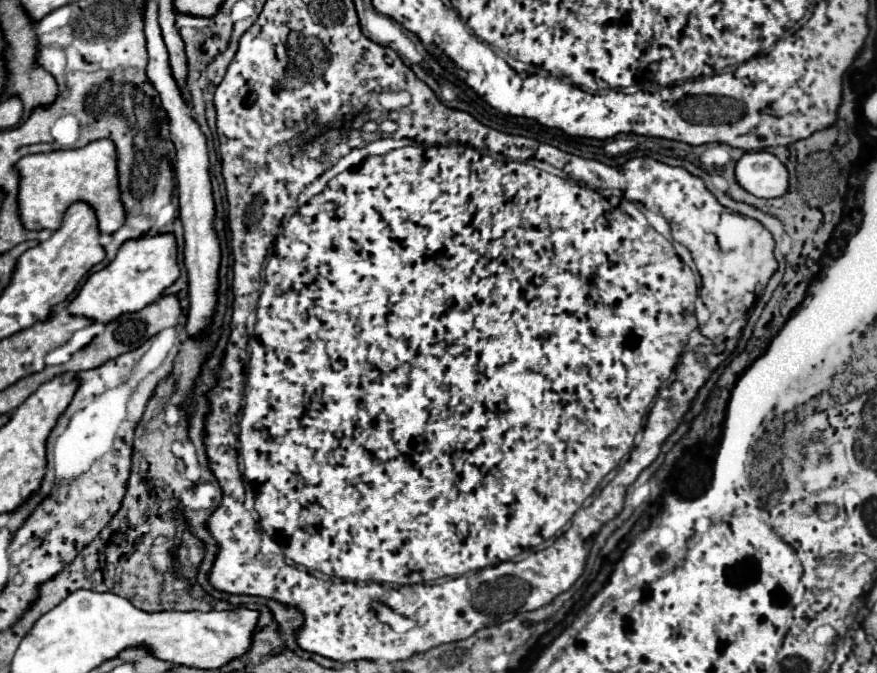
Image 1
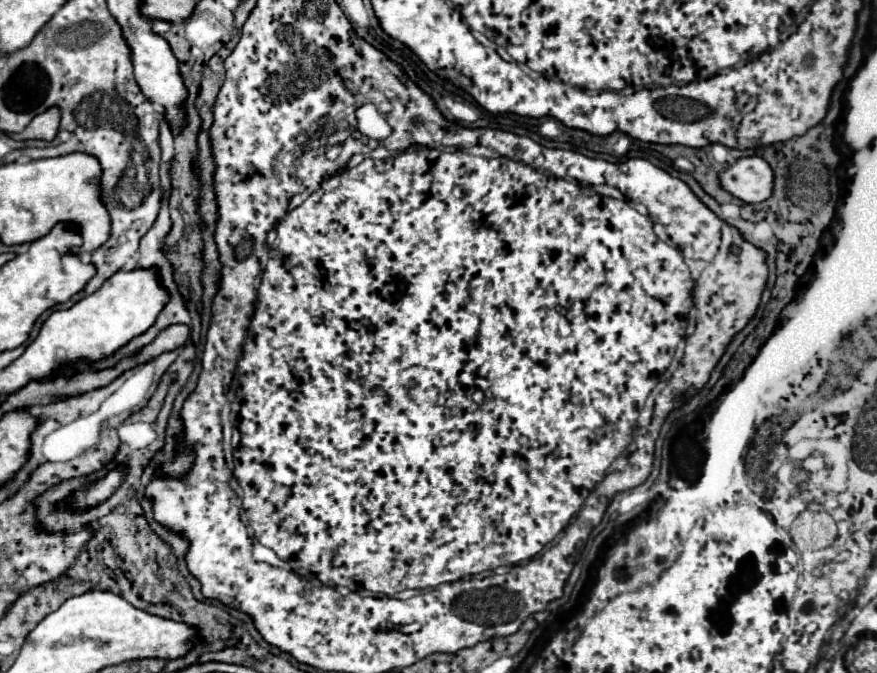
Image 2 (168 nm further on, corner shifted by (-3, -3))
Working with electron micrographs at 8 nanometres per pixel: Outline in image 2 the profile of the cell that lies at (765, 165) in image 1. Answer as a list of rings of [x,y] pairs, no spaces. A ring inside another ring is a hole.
[[[742,157],[720,173],[720,185],[744,203],[760,203],[772,195],[772,169],[762,157]]]

